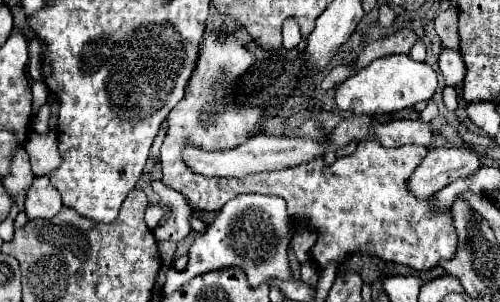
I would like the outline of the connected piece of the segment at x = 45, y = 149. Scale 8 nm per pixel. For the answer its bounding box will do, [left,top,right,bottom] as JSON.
[22,129,60,175]

